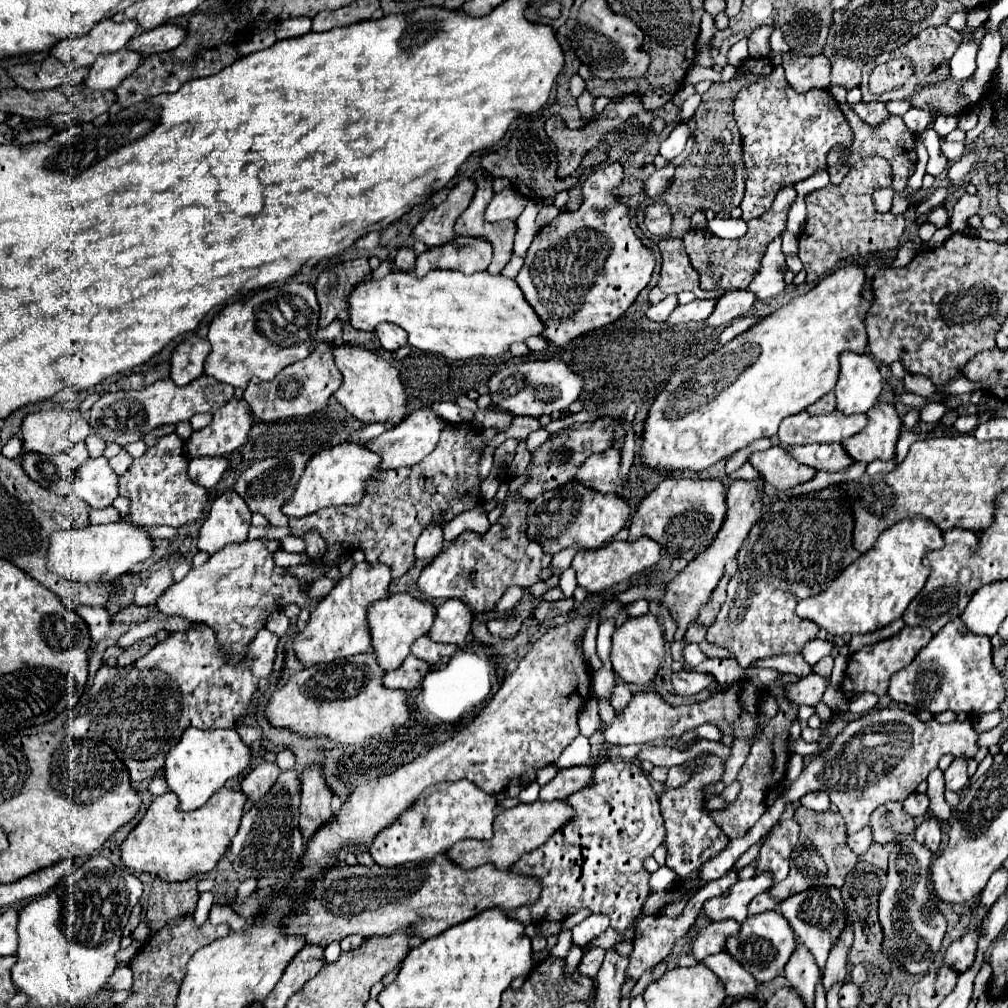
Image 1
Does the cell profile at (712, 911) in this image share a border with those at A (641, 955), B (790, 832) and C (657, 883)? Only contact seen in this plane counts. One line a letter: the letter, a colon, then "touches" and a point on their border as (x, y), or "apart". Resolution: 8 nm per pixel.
A: touches (719, 894)
B: touches (767, 872)
C: apart

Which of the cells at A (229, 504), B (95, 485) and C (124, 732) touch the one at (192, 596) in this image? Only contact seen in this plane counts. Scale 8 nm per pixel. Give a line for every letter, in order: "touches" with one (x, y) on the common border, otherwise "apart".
A: touches (227, 544)
B: apart
C: touches (222, 647)

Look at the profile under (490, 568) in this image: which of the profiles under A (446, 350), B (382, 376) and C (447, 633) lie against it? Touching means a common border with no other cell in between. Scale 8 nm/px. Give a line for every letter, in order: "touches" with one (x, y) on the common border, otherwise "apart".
A: apart
B: apart
C: touches (464, 604)

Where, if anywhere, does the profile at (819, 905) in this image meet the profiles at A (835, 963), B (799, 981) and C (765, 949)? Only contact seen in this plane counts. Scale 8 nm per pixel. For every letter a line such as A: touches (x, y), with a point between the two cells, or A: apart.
A: touches (833, 943)
B: touches (810, 952)
C: touches (788, 923)

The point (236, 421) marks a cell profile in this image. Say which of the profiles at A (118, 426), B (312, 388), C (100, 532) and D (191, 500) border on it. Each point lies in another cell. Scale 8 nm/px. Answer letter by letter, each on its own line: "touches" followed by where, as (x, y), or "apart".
A: touches (222, 405)
B: touches (249, 407)
C: apart
D: touches (183, 450)

